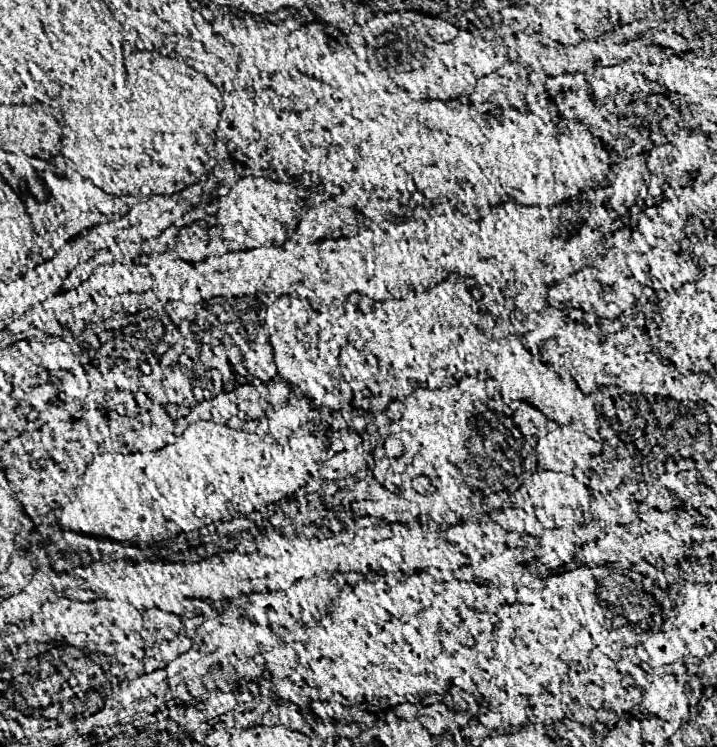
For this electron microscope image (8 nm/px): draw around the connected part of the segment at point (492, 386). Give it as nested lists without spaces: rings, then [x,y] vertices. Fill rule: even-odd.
[[[490,375],[462,377],[456,385],[452,385],[450,389],[442,389],[442,391],[418,389],[418,391],[414,391],[412,395],[408,395],[402,403],[404,403],[404,413],[402,413],[398,419],[384,417],[384,423],[382,423],[382,433],[384,433],[384,435],[380,437],[380,441],[384,441],[386,437],[396,437],[396,439],[402,441],[404,451],[402,451],[398,457],[388,457],[388,455],[384,453],[384,449],[378,445],[378,449],[376,449],[376,453],[374,453],[374,461],[376,461],[374,477],[376,477],[382,485],[386,485],[394,495],[400,495],[400,497],[404,497],[404,499],[416,503],[416,505],[418,505],[418,511],[420,511],[418,517],[420,517],[420,521],[422,521],[424,525],[434,525],[434,523],[436,523],[436,525],[456,525],[456,523],[466,521],[468,517],[472,517],[472,515],[476,515],[476,513],[484,515],[484,513],[490,513],[490,511],[494,511],[494,509],[504,509],[504,507],[508,507],[512,493],[514,493],[520,485],[524,485],[524,483],[528,481],[528,477],[532,477],[532,473],[534,473],[534,471],[538,469],[538,465],[540,465],[540,461],[538,461],[540,455],[536,453],[536,445],[538,445],[538,439],[548,431],[548,419],[546,419],[546,415],[544,415],[538,407],[530,405],[528,401],[504,401],[502,395],[500,395],[500,385],[498,385],[498,381],[496,381],[494,377],[490,377]],[[418,473],[428,475],[428,477],[436,483],[436,491],[434,491],[432,495],[422,495],[422,493],[416,493],[416,491],[412,489],[412,477],[418,475]]]

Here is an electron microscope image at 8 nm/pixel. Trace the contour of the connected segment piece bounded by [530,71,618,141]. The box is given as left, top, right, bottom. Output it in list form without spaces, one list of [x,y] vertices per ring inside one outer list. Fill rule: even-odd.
[[[532,71],[530,73],[530,83],[532,87],[536,89],[538,93],[538,99],[542,101],[544,109],[548,109],[552,115],[554,111],[562,117],[568,117],[568,119],[582,119],[586,123],[590,123],[590,129],[592,133],[600,139],[600,141],[612,141],[618,137],[618,131],[610,127],[610,123],[598,115],[598,109],[596,105],[592,103],[592,97],[590,97],[590,87],[586,83],[586,75],[584,73],[568,73],[568,75],[556,75],[556,77],[550,77],[550,75],[544,75],[544,73],[536,73]],[[550,99],[550,101],[546,101]]]

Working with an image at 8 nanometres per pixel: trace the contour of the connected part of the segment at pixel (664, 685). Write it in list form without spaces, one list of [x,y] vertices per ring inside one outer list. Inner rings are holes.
[[[672,673],[654,677],[650,687],[642,691],[642,703],[650,715],[664,721],[676,721],[676,725],[682,725],[692,717],[684,687]]]

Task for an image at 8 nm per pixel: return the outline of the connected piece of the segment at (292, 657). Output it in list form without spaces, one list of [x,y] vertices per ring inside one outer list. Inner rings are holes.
[[[280,645],[266,657],[266,669],[278,681],[286,679],[298,663],[298,651],[292,645]]]

